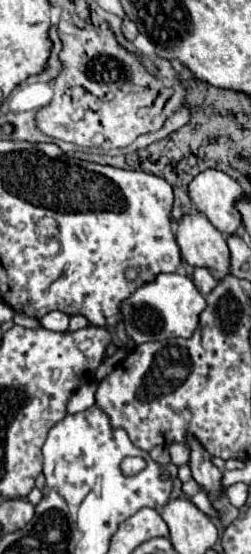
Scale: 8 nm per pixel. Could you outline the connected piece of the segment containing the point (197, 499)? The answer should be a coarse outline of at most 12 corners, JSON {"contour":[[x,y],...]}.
{"contour":[[204,491],[192,497],[200,511],[208,517],[220,517]]}

